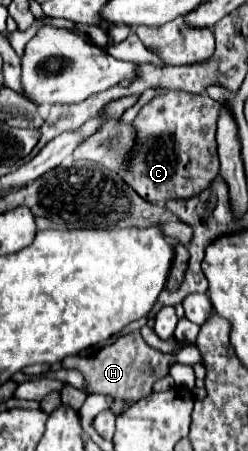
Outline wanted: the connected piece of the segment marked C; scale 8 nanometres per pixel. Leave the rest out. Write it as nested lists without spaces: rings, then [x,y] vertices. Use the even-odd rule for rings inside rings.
[[[163,92],[141,108],[133,126],[137,128],[137,150],[133,166],[123,180],[147,202],[189,198],[199,194],[219,174],[215,124],[221,104],[205,94]]]

